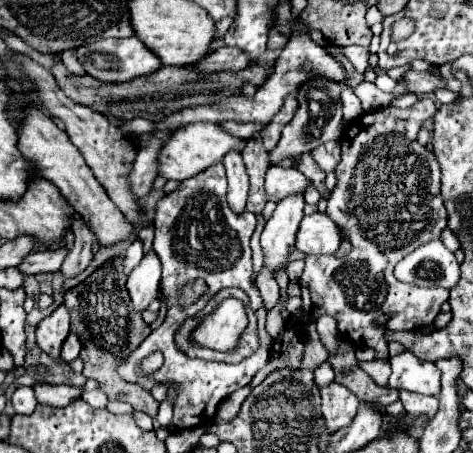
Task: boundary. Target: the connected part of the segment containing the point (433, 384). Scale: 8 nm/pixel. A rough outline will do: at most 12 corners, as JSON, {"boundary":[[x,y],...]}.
{"boundary":[[404,352],[390,358],[390,388],[440,394],[440,370]]}

